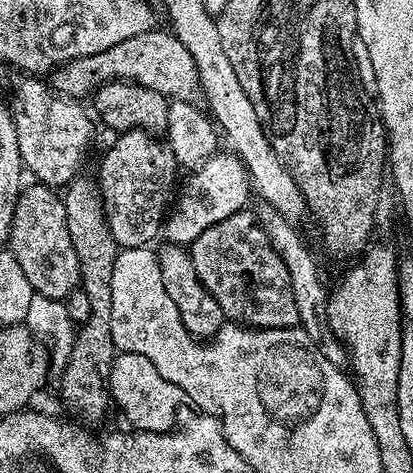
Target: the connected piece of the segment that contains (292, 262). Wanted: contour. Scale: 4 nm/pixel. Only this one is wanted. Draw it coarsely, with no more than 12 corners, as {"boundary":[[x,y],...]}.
{"boundary":[[277,209],[261,220],[292,278],[299,325],[333,365],[348,360],[329,328],[313,254]]}

